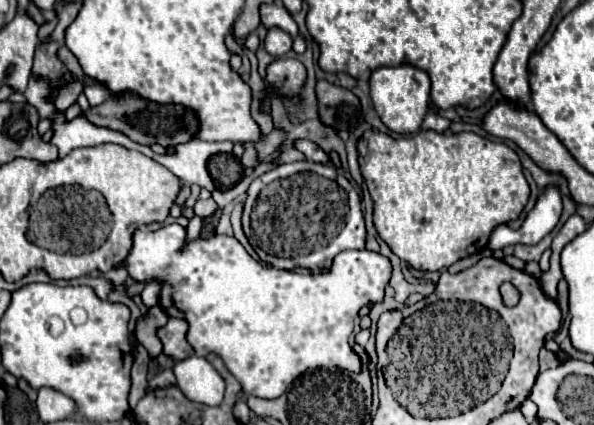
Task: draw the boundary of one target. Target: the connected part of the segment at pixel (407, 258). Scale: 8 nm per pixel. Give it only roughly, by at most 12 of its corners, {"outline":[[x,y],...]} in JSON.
{"outline":[[364,131],[374,227],[416,271],[482,251],[530,189],[476,133]]}

